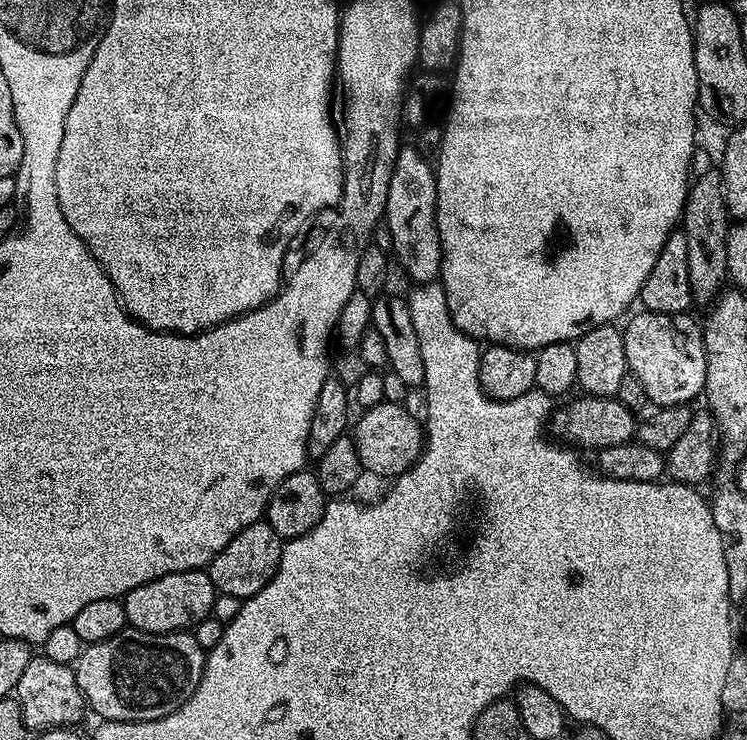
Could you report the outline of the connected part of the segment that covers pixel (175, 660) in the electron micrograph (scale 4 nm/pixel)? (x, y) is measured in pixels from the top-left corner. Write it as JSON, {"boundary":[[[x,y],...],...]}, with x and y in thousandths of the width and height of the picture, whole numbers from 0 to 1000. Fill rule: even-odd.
{"boundary":[[[171,846],[165,854],[153,857],[147,862],[142,862],[130,870],[119,870],[114,874],[112,881],[102,891],[100,904],[104,916],[104,927],[112,939],[112,950],[119,958],[123,957],[135,969],[135,974],[146,973],[210,973],[222,965],[228,965],[233,959],[238,959],[238,954],[244,954],[254,943],[254,938],[260,938],[260,932],[265,927],[265,922],[270,916],[270,905],[273,904],[274,877],[265,873],[261,858],[256,853],[245,854],[187,854],[185,850]]]}

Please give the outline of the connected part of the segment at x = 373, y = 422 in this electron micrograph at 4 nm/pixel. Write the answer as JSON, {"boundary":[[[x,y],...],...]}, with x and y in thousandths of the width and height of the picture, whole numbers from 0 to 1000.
{"boundary":[[[513,543],[481,558],[482,569],[478,573],[475,569],[469,588],[477,599],[482,630],[489,639],[499,638],[503,643],[529,646],[549,635],[549,630],[562,620],[568,609],[568,580],[564,569],[557,569],[544,553],[541,546]]]}

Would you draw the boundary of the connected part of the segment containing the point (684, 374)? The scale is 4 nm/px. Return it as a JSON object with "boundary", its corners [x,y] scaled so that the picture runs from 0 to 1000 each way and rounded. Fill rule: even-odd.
{"boundary":[[[857,419],[857,423],[842,435],[834,439],[835,461],[838,462],[838,489],[841,491],[841,501],[846,508],[858,516],[861,527],[867,534],[869,542],[874,547],[890,551],[892,549],[902,549],[904,546],[921,546],[926,543],[930,535],[936,536],[942,528],[942,518],[945,516],[945,473],[942,472],[942,445],[936,431],[930,432],[926,424],[909,422],[908,424],[881,424],[866,419]]]}

